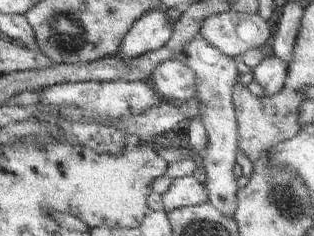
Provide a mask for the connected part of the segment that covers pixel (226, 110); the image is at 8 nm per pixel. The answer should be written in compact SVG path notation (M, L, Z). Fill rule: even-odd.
M199 34L192 40L188 50L184 54L178 54L175 58L180 62L187 63L196 72L199 79L197 98L200 100L201 115L198 117L206 127L209 134L210 144L205 150L202 167L207 173L207 194L212 204L228 218L235 218L236 210L239 209L239 190L236 184L238 177L234 176L236 166L236 150L239 148L239 120L235 109L235 86L241 75L236 68L236 58L224 54L219 48L212 46L206 38Z

